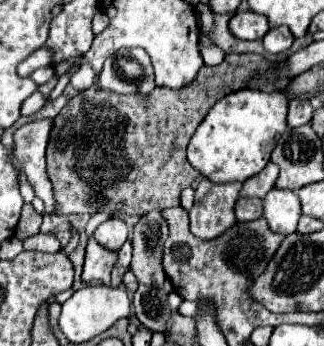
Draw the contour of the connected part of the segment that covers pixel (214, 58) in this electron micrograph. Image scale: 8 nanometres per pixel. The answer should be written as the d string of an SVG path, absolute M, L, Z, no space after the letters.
M200 41L199 49L206 65L216 66L220 64L225 57L225 53L215 44L208 45Z

